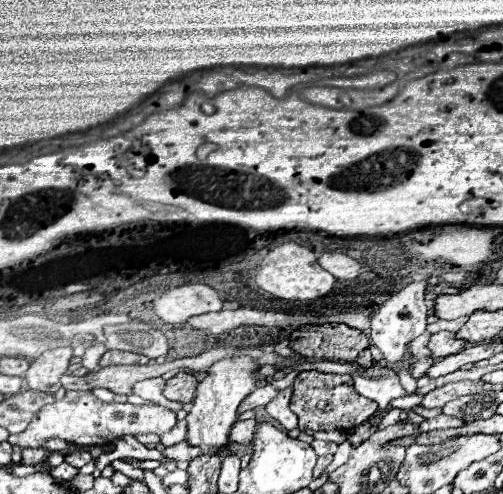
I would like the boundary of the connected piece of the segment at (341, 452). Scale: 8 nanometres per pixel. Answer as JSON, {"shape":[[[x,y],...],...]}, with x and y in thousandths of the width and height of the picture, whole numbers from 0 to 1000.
{"shape":[[[686,893],[682,897],[684,899],[676,899],[670,917],[666,917],[666,927],[662,929],[656,943],[652,943],[652,947],[648,947],[648,951],[646,951],[648,957],[656,960],[658,955],[662,955],[674,943],[684,939],[690,933],[692,925],[696,923],[698,913],[700,913],[698,899],[694,899],[694,895],[690,895],[690,893]]]}

